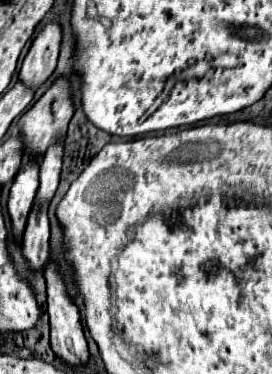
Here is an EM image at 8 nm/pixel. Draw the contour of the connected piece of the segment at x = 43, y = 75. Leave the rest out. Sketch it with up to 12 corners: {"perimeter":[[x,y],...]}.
{"perimeter":[[60,26],[34,38],[18,80],[36,90],[56,68]]}

